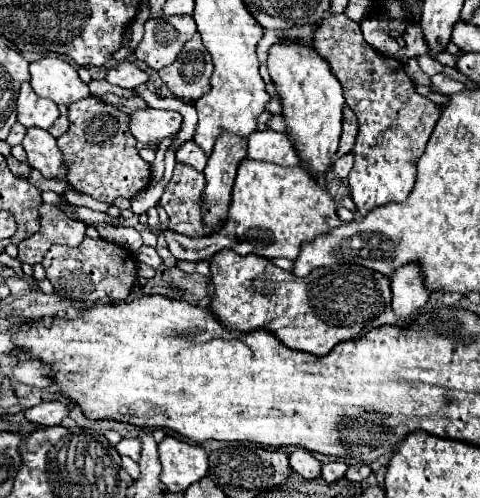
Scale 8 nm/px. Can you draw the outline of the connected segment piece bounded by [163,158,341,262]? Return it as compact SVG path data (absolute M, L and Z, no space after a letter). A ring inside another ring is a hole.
M243 158L231 192L229 218L221 232L207 238L187 238L167 230L163 236L167 240L167 248L177 260L201 262L209 260L219 250L233 250L241 256L257 254L263 258L279 256L295 260L301 242L327 234L329 228L337 228L339 224L341 220L335 214L333 198L311 178L305 168L283 168L277 164Z

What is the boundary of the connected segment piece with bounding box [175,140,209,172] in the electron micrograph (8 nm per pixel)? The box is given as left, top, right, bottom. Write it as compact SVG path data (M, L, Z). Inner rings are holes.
M189 140L189 142L185 142L185 144L177 150L175 158L177 158L177 162L181 162L181 164L189 164L189 166L193 166L195 170L203 172L209 154L203 152L193 140Z

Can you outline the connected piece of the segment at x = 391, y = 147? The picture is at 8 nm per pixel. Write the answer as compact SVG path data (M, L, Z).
M331 14L319 22L319 28L315 30L313 48L317 50L317 54L321 58L325 58L329 62L331 72L343 86L345 104L355 112L357 122L359 122L359 134L357 134L357 142L353 148L355 166L351 168L349 178L347 178L349 188L351 188L351 198L357 206L357 212L361 216L365 216L381 204L407 200L407 196L411 194L411 190L415 186L417 160L421 158L421 154L427 146L427 140L435 128L435 122L441 116L441 106L419 96L415 92L415 84L405 74L403 64L397 58L391 58L387 54L373 50L363 40L359 24L353 22L351 18L347 18L345 14Z

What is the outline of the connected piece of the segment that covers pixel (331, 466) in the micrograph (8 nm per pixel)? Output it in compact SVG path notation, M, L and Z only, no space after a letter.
M325 462L321 464L321 478L325 482L337 482L339 478L345 476L347 464L345 462Z

